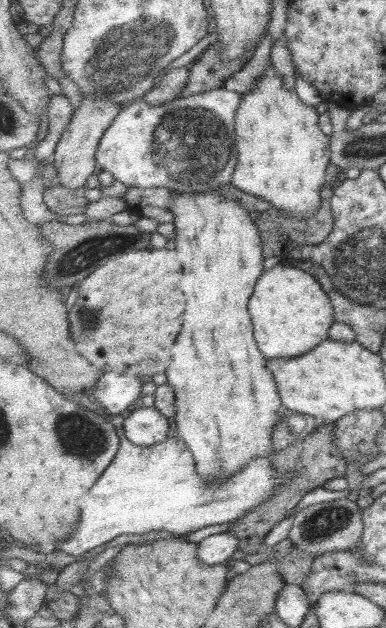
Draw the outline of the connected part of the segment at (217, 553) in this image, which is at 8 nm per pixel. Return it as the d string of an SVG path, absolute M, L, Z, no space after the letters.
M226 531L210 535L202 540L199 550L200 558L210 566L217 564L226 565L228 560L238 552L241 545L240 537L237 534Z

